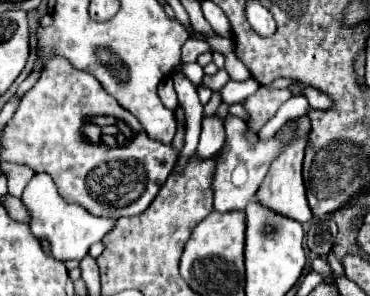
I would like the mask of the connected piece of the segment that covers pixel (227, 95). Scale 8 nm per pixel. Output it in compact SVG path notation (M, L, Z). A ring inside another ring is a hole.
M248 78L244 82L230 80L230 84L226 84L226 88L222 88L222 90L218 90L218 94L220 94L222 102L236 104L236 102L242 102L246 96L254 94L258 88L260 88L260 84L254 78Z

